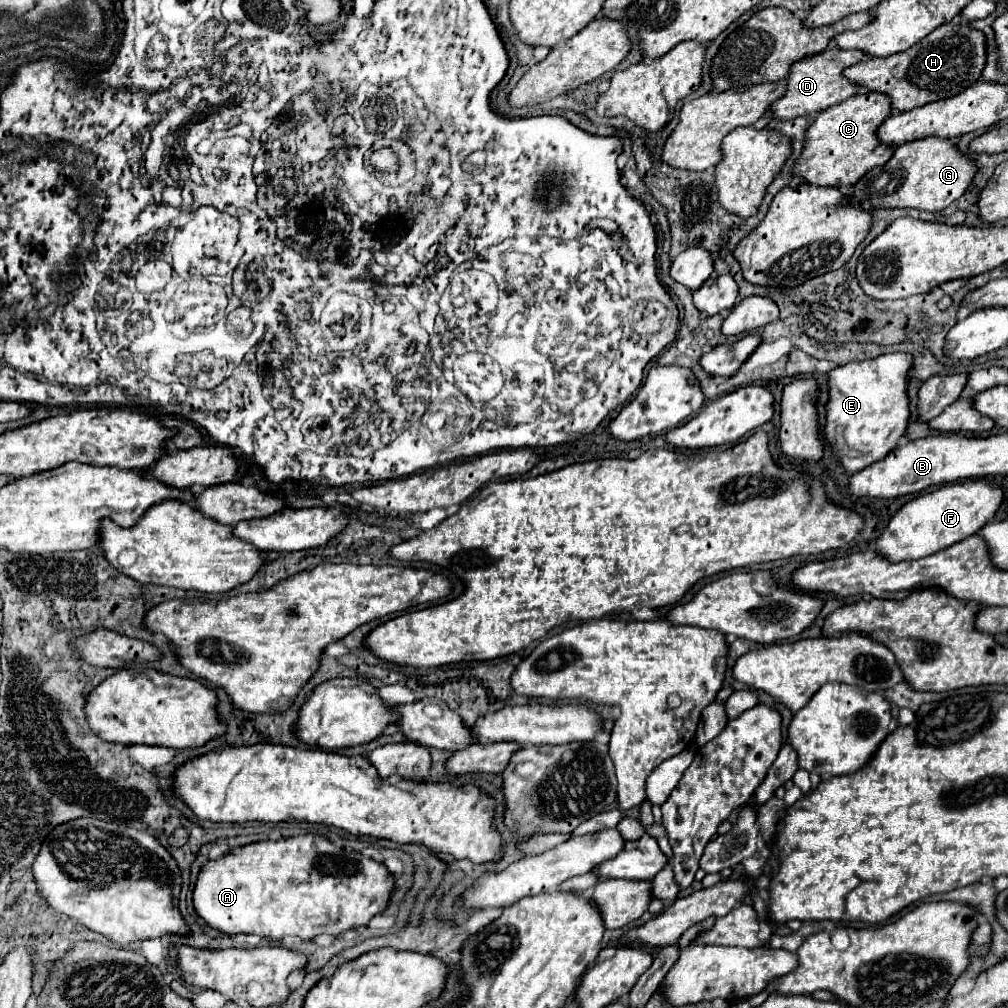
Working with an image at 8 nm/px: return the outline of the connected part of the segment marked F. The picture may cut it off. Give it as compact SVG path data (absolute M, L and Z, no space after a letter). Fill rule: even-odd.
M967 481L967 483L953 483L939 487L931 493L911 499L891 517L883 535L873 541L875 553L879 553L891 563L913 561L933 555L977 533L989 519L993 519L1001 501L1003 501L1003 491L983 481Z

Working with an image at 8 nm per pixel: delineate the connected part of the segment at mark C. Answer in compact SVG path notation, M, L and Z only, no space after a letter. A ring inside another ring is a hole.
M875 91L857 93L845 99L843 103L817 113L813 123L805 131L801 157L795 161L791 173L795 177L801 177L805 183L819 187L841 189L857 183L857 179L863 177L869 169L885 165L893 155L893 149L879 143L875 135L877 127L881 125L881 121L887 119L889 113L891 113L889 97Z

